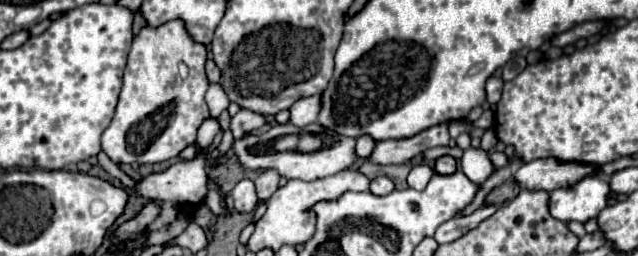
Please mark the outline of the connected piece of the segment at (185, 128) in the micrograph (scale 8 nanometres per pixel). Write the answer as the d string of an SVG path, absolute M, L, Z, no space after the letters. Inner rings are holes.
M169 21L161 27L143 27L139 35L133 39L133 47L129 51L123 87L117 103L117 113L111 125L105 129L101 137L101 147L113 163L161 163L177 157L185 147L193 145L197 139L197 129L209 117L209 109L205 103L205 91L209 87L205 75L207 51L203 45L191 41L185 31L183 21Z

